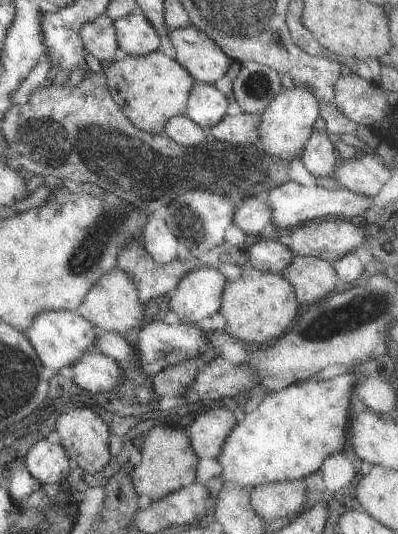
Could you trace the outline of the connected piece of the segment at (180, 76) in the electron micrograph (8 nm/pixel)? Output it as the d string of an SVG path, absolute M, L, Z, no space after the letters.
M158 50L144 56L125 55L123 59L112 61L104 73L108 92L120 112L137 129L142 129L147 133L161 134L165 123L172 117L182 116L190 89L196 84L176 61L172 61Z

